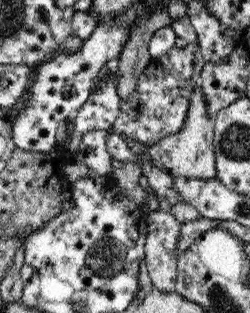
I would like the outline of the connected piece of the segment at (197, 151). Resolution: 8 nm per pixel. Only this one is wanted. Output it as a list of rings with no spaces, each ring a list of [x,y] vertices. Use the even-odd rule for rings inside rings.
[[[201,83],[193,89],[190,95],[188,110],[179,131],[170,133],[158,142],[145,147],[148,159],[158,168],[174,175],[183,175],[187,178],[215,178],[215,154],[214,154],[214,121],[207,112],[207,102]]]

